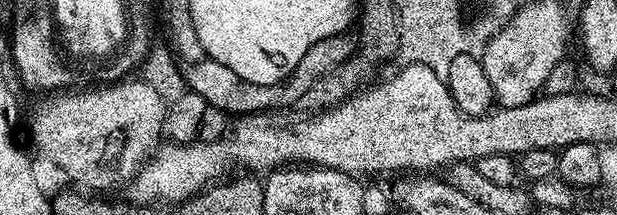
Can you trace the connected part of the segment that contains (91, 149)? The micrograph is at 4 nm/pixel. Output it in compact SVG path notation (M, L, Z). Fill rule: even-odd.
M124 78L118 82L112 83L109 87L112 88L87 88L84 92L71 92L72 90L60 90L58 92L50 93L46 97L47 100L35 113L31 116L31 140L35 143L35 148L44 156L47 160L52 160L65 175L71 180L76 180L79 185L84 189L87 188L111 188L114 184L126 185L130 181L131 177L143 167L145 161L154 153L155 149L160 147L161 139L164 135L165 129L163 126L163 119L167 117L167 104L161 98L160 94L157 94L156 90L153 90L153 86L149 86L142 78Z

